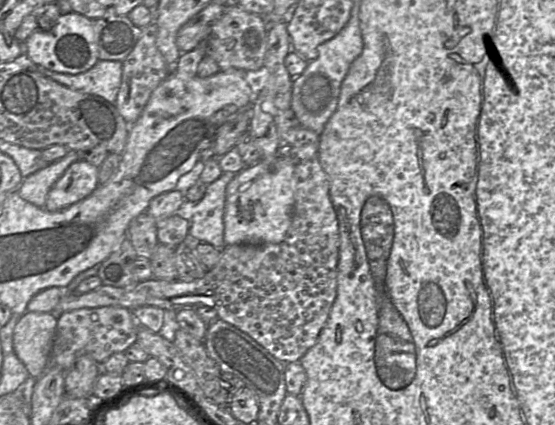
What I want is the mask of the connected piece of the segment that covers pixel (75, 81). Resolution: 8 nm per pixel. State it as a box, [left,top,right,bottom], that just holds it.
[38,60,122,104]

